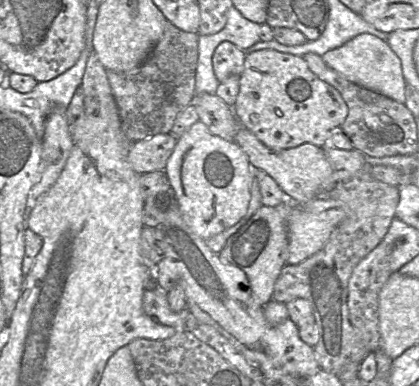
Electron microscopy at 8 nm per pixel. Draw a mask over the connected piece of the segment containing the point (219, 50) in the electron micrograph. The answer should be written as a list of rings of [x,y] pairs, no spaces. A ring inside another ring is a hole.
[[[228,41],[221,42],[212,55],[213,72],[222,83],[232,76],[240,76],[244,68],[245,51]]]

